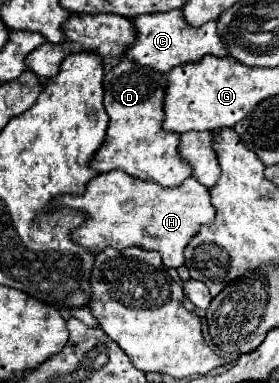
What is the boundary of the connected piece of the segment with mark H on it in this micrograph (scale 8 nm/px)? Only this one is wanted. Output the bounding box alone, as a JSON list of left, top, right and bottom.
[50,170,216,268]

